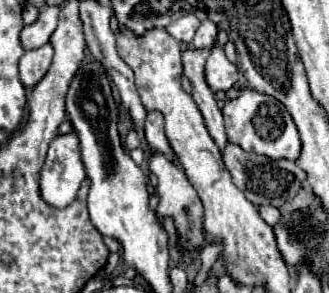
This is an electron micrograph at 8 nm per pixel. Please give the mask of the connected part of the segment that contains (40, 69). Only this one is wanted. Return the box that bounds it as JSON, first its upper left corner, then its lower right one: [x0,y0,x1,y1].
[19,44,53,86]

